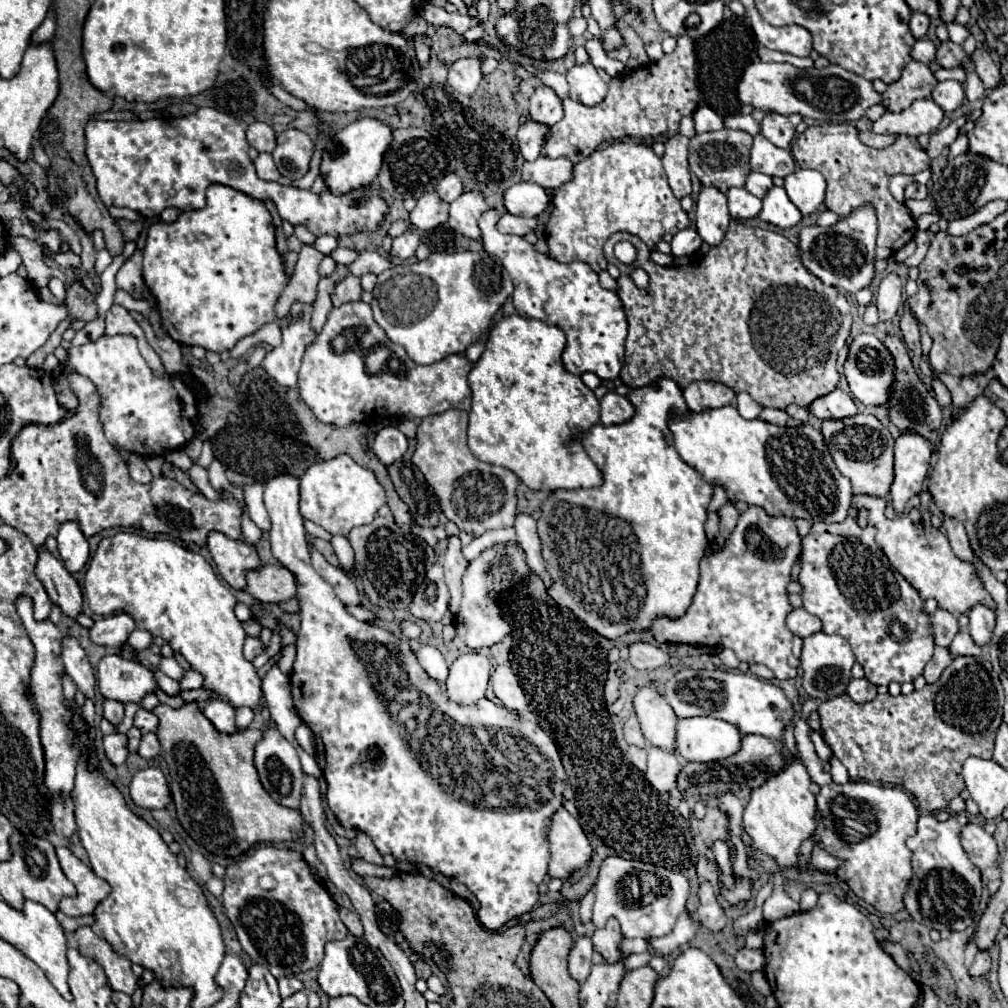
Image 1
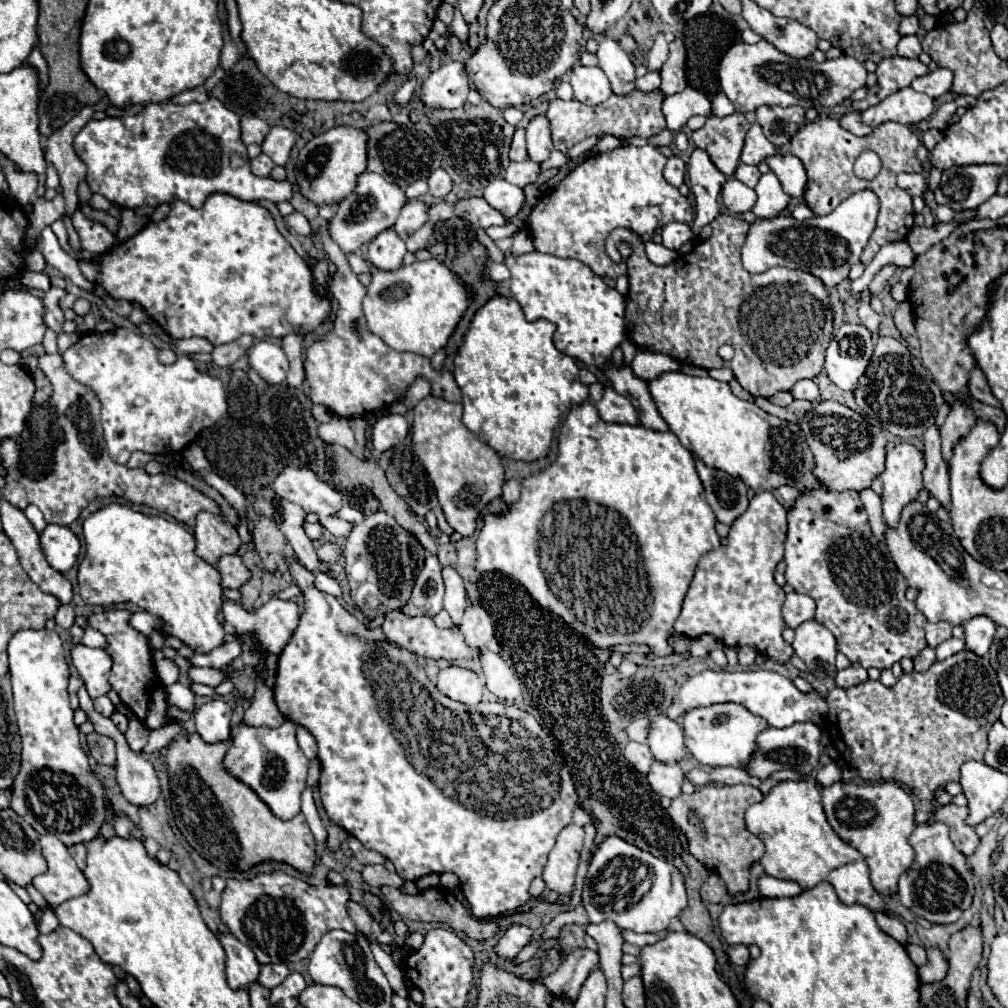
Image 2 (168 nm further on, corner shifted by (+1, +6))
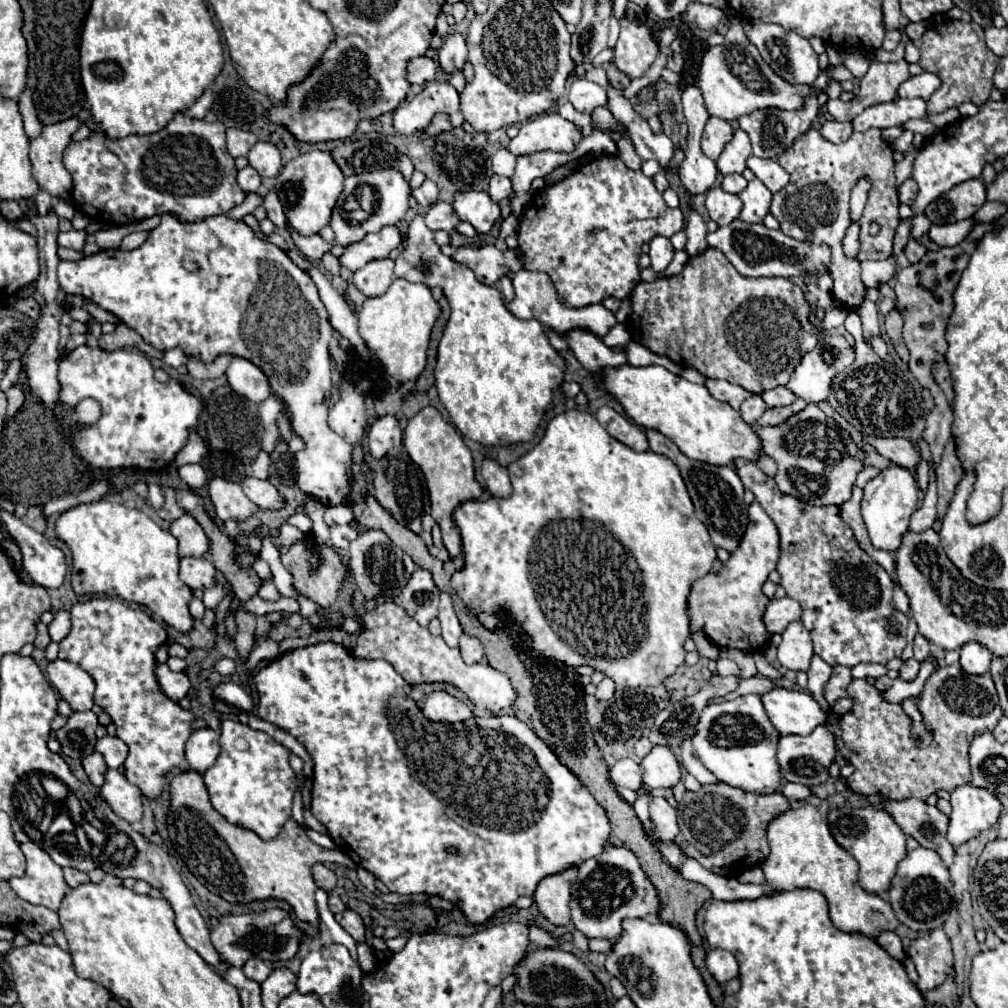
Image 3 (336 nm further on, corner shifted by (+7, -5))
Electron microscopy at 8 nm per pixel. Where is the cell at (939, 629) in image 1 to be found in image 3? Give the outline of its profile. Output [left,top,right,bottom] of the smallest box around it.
[913,634,931,662]

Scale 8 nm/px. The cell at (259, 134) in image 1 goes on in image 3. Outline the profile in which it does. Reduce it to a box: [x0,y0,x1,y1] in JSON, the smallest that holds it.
[227,128,257,158]

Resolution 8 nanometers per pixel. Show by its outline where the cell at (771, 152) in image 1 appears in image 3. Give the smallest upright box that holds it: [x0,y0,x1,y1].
[717,130,751,174]

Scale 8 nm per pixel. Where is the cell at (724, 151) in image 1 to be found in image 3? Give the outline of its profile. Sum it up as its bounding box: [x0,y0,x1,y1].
[703,116,733,160]

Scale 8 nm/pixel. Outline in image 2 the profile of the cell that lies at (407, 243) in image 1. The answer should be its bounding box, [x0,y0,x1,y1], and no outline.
[367,229,407,271]

